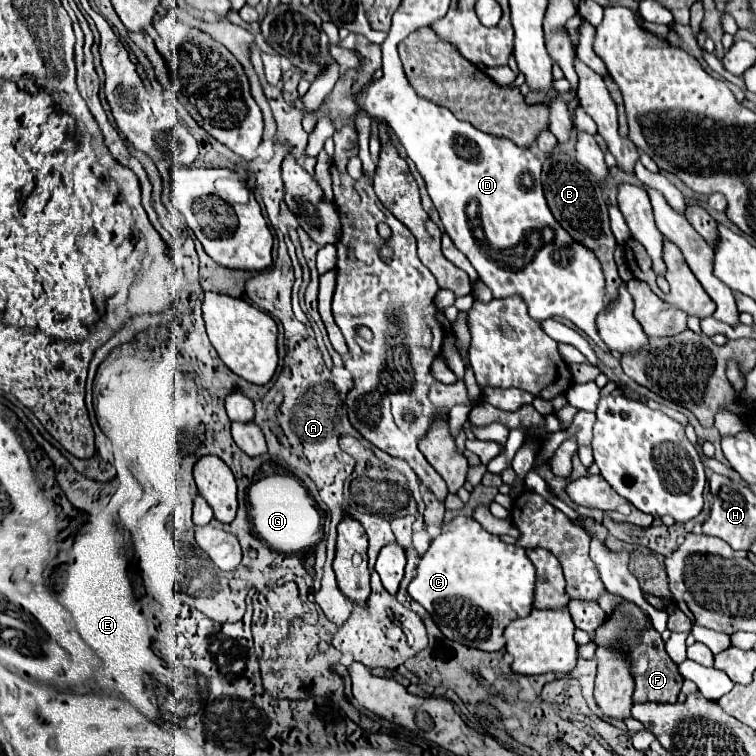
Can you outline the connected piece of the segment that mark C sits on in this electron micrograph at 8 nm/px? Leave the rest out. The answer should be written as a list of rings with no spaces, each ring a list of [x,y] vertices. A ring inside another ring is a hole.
[[[455,516],[449,524],[443,524],[441,534],[431,542],[429,550],[421,556],[417,566],[417,576],[409,584],[409,594],[417,600],[439,626],[439,630],[459,644],[495,652],[505,648],[503,630],[505,626],[521,616],[527,616],[533,608],[533,588],[535,588],[535,566],[527,558],[525,550],[499,540],[499,536],[489,534],[481,528],[475,518]]]

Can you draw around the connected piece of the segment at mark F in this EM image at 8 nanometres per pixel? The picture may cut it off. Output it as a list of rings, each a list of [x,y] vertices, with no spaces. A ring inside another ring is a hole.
[[[623,600],[611,616],[605,618],[605,622],[597,628],[595,634],[595,644],[597,646],[607,646],[607,648],[619,648],[623,654],[627,654],[631,676],[635,680],[635,692],[633,692],[633,702],[677,702],[677,696],[681,692],[683,676],[679,674],[677,666],[665,652],[665,642],[661,640],[661,634],[653,628],[651,618],[631,600]]]

